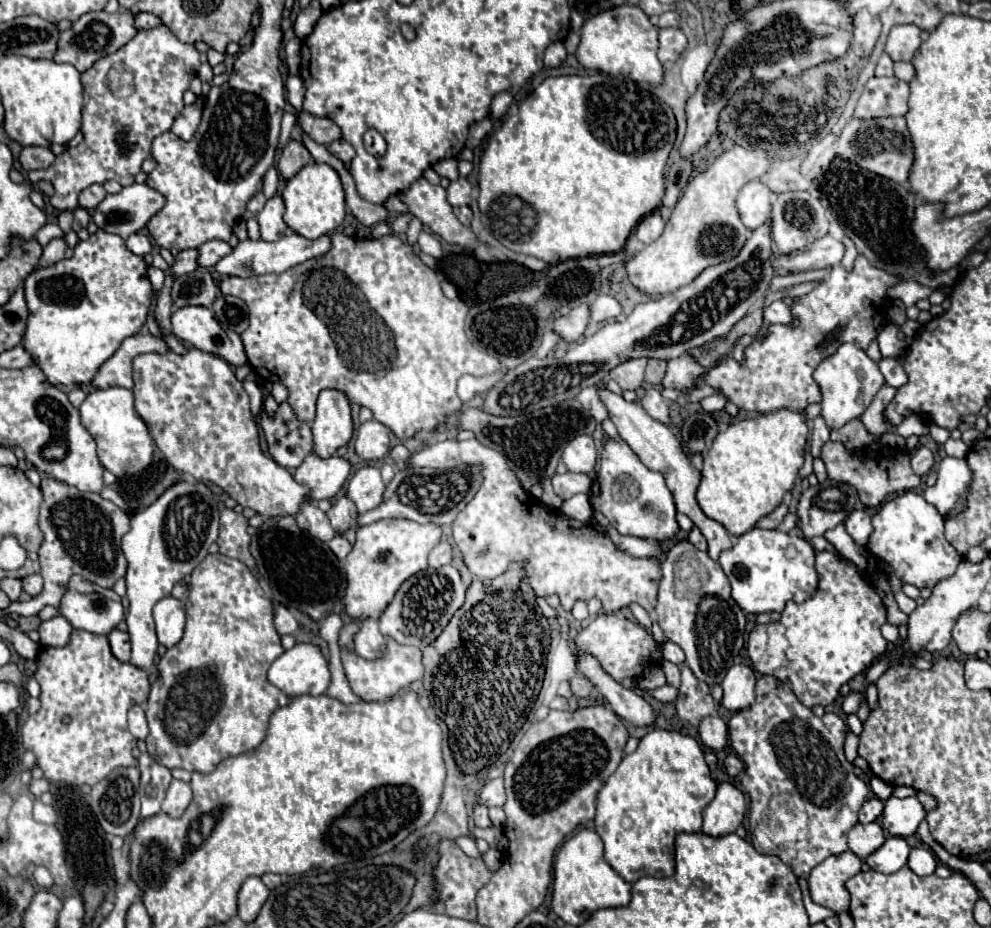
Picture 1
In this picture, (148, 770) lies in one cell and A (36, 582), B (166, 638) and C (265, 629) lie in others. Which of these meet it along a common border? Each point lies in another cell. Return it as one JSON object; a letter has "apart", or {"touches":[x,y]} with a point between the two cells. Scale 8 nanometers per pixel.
{"A":"apart","B":"apart","C":{"touches":[157,761]}}

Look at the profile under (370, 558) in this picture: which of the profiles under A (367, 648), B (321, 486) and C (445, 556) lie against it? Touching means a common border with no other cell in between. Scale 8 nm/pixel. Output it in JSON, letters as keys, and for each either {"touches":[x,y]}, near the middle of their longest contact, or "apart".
{"A":{"touches":[368,617]},"B":"apart","C":{"touches":[429,553]}}

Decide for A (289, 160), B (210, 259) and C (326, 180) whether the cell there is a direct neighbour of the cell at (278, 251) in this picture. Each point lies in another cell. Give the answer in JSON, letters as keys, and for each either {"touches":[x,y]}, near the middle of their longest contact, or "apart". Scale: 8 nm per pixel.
{"A":"apart","B":{"touches":[222,259]},"C":{"touches":[308,237]}}

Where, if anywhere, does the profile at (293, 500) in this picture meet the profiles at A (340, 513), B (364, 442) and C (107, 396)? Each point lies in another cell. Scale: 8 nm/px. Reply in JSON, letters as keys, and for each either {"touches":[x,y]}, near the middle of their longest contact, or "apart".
{"A":"apart","B":"apart","C":{"touches":[143,420]}}

